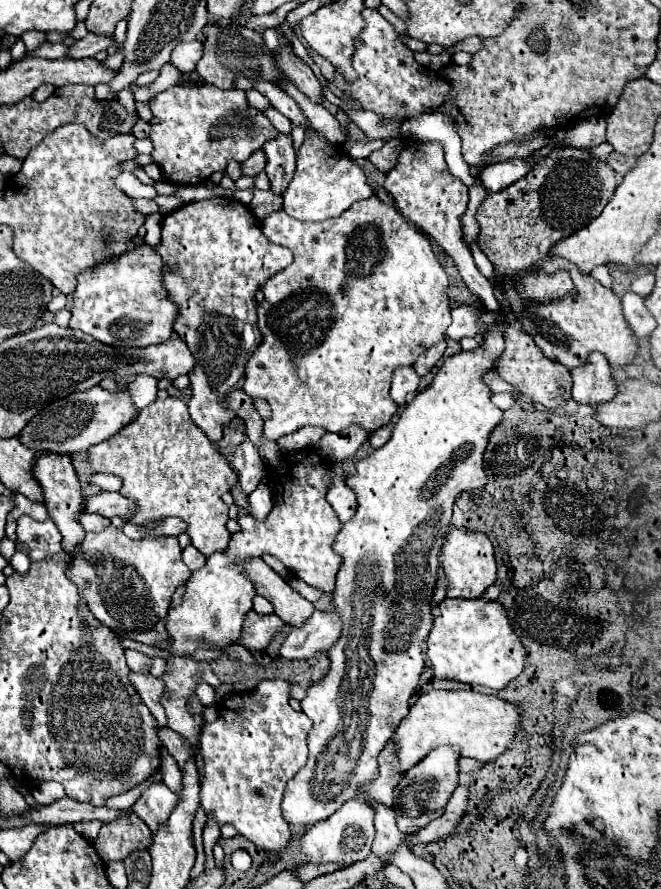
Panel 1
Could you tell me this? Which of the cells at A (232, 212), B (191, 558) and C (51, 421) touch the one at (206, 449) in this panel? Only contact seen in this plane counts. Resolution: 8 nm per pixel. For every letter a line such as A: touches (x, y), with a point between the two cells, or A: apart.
A: touches (199, 426)
B: touches (199, 550)
C: touches (112, 436)

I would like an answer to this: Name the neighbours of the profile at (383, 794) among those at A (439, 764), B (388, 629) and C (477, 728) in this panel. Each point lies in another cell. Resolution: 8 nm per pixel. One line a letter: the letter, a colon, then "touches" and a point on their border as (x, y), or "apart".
A: touches (394, 790)
B: touches (378, 768)
C: touches (393, 749)

